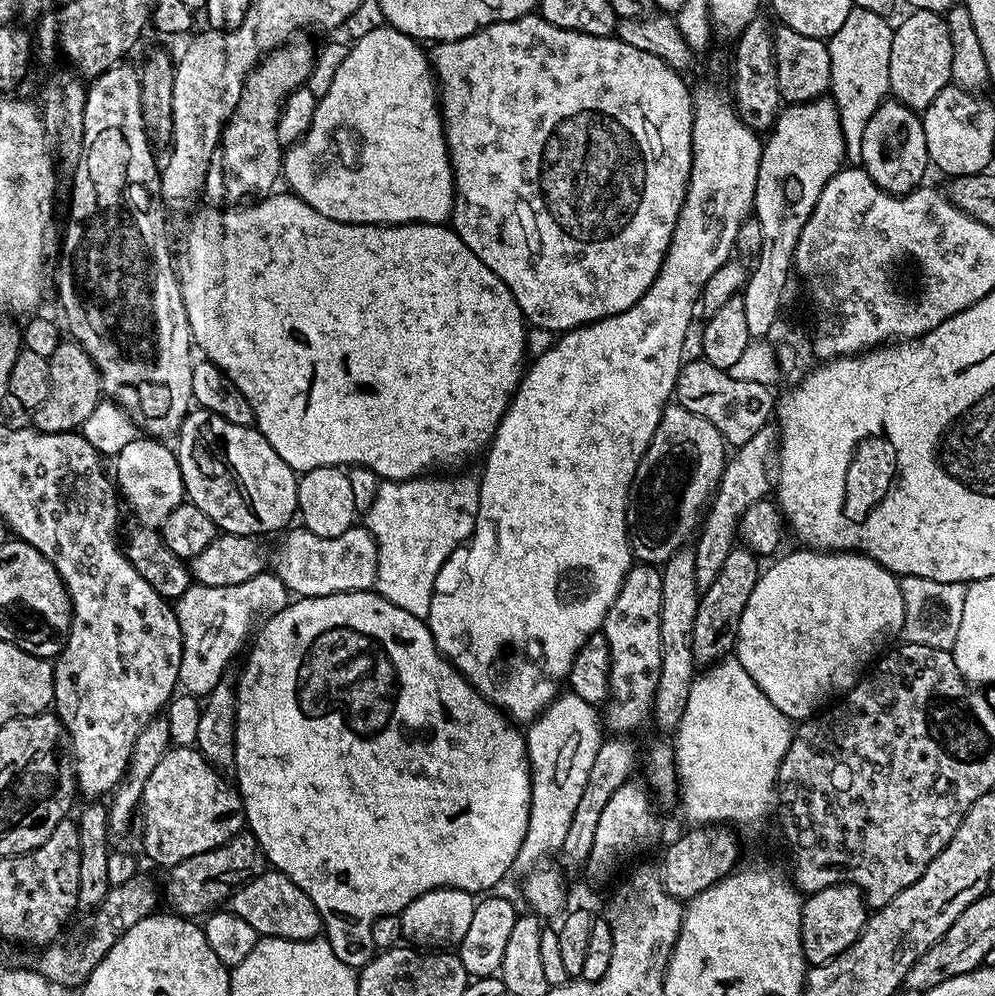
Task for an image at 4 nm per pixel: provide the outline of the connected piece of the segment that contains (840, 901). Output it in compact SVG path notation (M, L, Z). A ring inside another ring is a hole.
M835 884L811 893L800 906L800 933L805 961L809 965L825 964L826 961L842 954L862 934L864 923L868 921L869 915L870 909L864 902L863 894L858 890L858 886L853 884Z

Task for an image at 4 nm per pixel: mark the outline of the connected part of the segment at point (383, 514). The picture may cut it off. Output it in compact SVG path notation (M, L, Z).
M425 474L415 480L386 480L377 490L377 497L366 513L366 527L376 539L378 570L375 591L394 606L402 606L410 614L424 618L430 610L430 600L438 570L471 537L474 522L479 518L480 482L475 475Z

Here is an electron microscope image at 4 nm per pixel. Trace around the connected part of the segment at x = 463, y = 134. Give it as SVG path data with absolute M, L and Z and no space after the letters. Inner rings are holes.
M529 14L510 22L494 22L466 38L446 40L431 49L432 70L438 81L440 119L444 121L444 141L452 163L452 177L456 183L456 197L452 203L451 227L478 254L480 261L514 294L524 312L525 321L538 328L548 328L554 334L582 328L607 316L618 314L654 282L668 253L670 238L682 210L688 189L692 165L692 97L681 73L671 68L662 58L637 50L615 35L591 36L546 22L539 14Z

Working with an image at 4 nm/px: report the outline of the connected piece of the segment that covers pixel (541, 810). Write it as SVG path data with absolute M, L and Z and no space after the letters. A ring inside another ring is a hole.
M570 690L557 695L556 699L531 721L529 728L532 729L527 729L526 739L529 763L532 766L532 793L526 838L514 865L515 871L520 871L520 874L531 872L541 862L547 861L544 860L547 856L555 857L559 853L566 838L566 830L570 830L570 818L574 818L574 810L582 798L582 790L586 787L586 774L590 774L590 766L594 766L594 754L598 754L602 743L602 720L597 709L590 702L582 702L582 698L578 698Z

